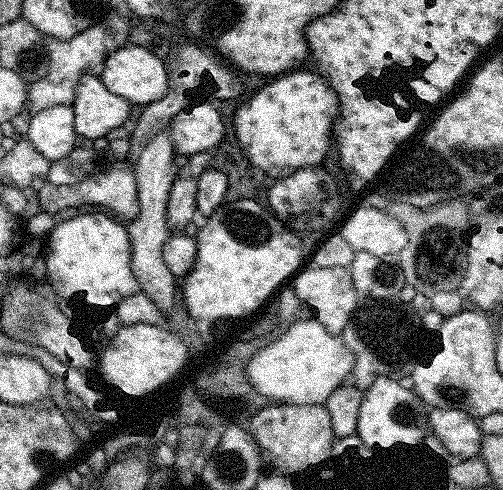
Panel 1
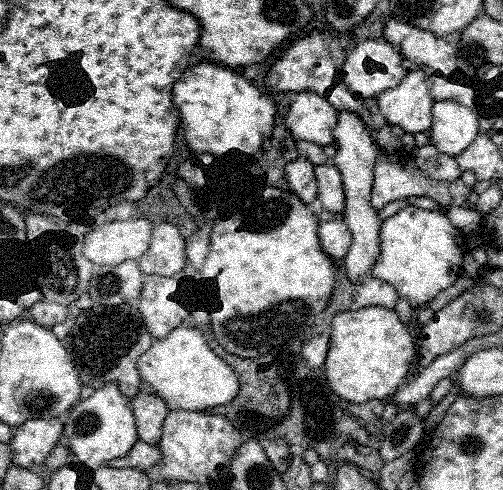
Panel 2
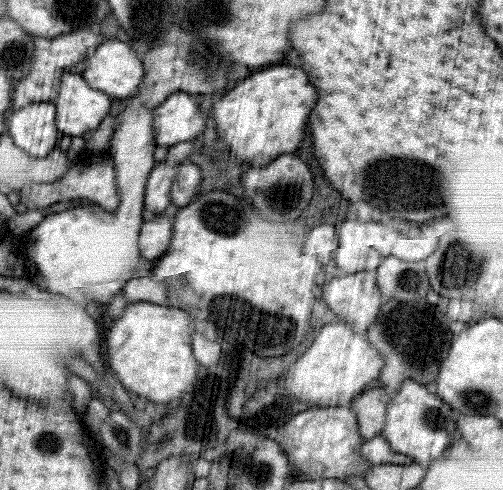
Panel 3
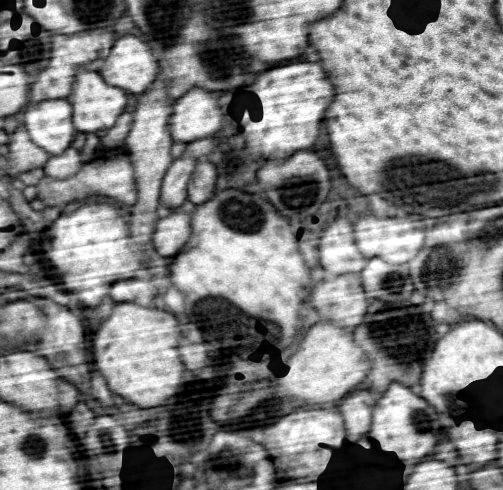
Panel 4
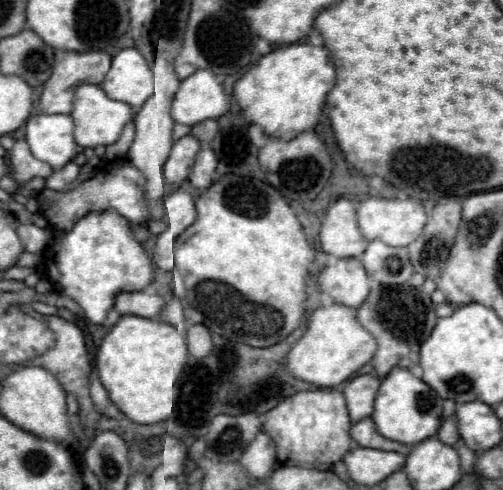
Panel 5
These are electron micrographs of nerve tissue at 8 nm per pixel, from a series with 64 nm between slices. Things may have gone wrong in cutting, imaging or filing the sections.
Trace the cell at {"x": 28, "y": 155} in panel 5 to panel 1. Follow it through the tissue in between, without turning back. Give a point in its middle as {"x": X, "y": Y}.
{"x": 18, "y": 167}

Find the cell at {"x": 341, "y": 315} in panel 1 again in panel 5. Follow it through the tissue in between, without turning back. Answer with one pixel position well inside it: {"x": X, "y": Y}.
{"x": 348, "y": 283}

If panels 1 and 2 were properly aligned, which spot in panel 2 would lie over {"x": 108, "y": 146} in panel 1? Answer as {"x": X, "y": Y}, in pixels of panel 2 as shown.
{"x": 399, "y": 140}

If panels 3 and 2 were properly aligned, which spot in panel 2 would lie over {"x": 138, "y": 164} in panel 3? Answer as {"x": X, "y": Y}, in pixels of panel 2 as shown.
{"x": 348, "y": 161}

